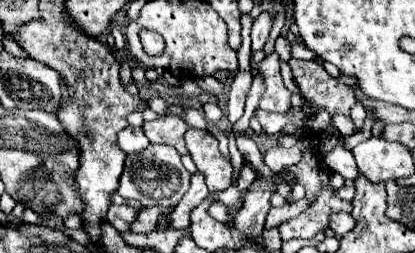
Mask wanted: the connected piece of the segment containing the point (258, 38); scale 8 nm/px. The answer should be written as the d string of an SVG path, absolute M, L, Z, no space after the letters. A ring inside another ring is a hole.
M256 21L252 25L252 47L258 51L263 49L264 43L268 41L268 33L270 33L270 25L268 23L262 23L262 21Z

